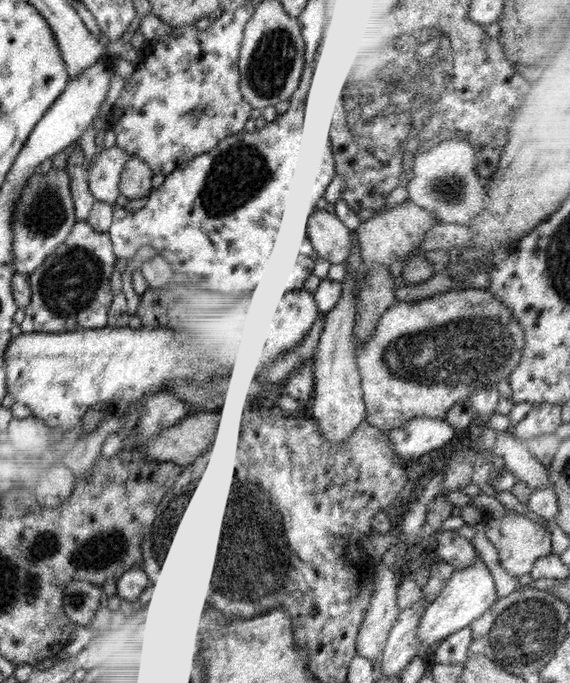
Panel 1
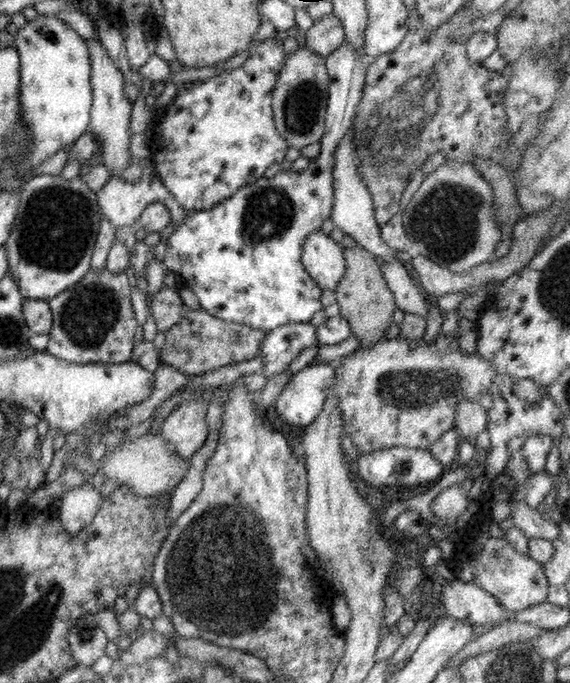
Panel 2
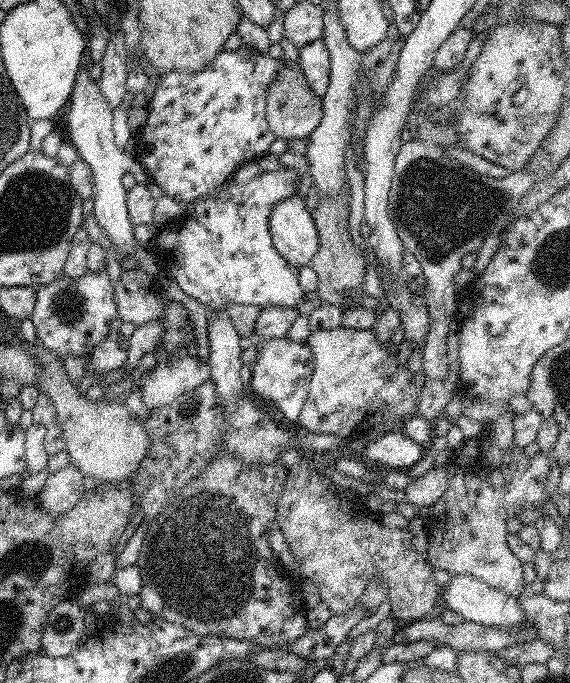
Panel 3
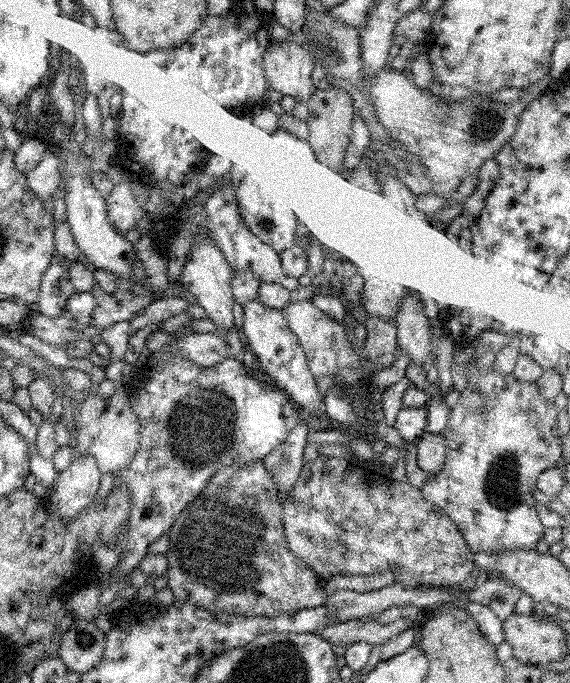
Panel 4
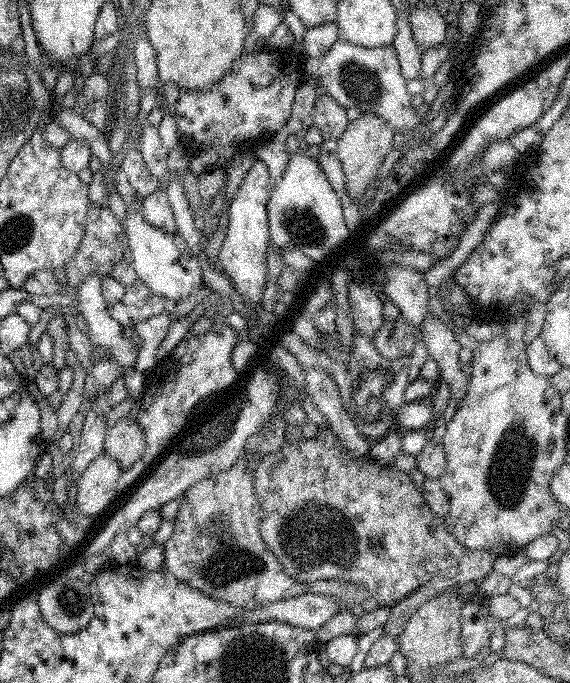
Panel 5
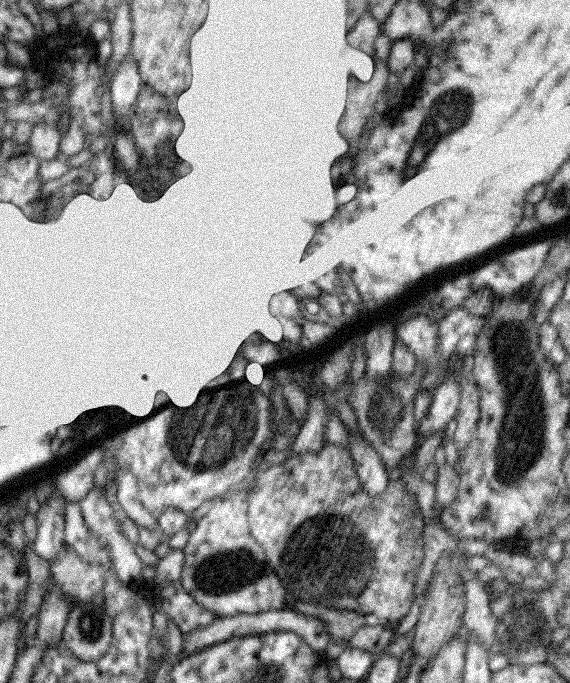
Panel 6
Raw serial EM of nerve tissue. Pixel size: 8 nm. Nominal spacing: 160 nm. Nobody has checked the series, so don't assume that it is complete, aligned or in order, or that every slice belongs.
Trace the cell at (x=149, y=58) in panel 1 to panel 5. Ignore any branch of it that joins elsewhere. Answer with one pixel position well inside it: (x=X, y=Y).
(x=254, y=101)

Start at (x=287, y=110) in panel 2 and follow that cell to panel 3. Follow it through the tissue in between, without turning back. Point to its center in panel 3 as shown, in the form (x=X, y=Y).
(x=293, y=111)

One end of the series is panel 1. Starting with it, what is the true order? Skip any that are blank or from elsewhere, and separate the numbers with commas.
1, 2, 3, 4, 5, 6

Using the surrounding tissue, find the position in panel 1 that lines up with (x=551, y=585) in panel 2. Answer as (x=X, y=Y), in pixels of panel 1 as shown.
(x=564, y=539)

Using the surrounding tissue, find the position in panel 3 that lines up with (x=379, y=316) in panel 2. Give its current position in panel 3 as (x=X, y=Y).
(x=359, y=304)

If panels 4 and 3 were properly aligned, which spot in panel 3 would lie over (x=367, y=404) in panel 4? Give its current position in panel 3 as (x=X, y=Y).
(x=365, y=431)

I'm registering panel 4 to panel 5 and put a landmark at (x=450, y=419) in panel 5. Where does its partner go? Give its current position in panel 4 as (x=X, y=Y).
(x=444, y=425)

